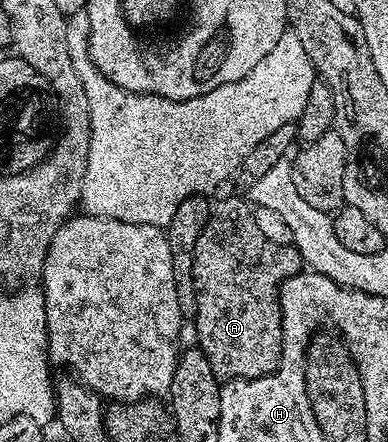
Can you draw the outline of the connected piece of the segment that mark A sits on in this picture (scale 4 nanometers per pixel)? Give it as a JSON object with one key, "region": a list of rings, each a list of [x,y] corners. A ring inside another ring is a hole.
{"region":[[[228,196],[212,204],[210,218],[192,251],[192,277],[196,291],[195,343],[206,354],[206,362],[210,362],[217,380],[253,380],[275,372],[282,358],[280,284],[301,270],[300,251],[292,244],[275,244],[264,237],[254,223],[247,199]]]}

